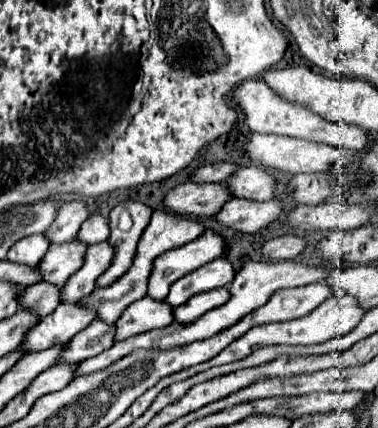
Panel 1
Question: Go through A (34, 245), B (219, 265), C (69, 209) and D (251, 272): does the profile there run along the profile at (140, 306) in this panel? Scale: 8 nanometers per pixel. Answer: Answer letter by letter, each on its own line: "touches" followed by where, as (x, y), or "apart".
A: apart
B: touches (168, 303)
C: apart
D: touches (144, 331)

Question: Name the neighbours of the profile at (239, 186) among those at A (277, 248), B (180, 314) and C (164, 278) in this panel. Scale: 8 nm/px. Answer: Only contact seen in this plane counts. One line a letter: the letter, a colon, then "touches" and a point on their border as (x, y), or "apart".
A: apart
B: apart
C: apart

